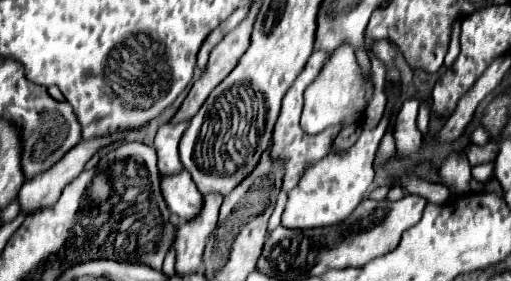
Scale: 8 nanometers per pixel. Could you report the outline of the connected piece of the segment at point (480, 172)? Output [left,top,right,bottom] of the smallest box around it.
[473,162,495,183]

